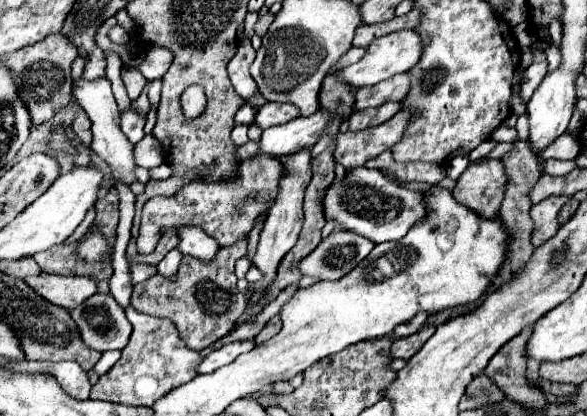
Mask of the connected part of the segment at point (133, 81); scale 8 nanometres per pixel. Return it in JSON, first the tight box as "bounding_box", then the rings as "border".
{"bounding_box":[121,69,147,99],"border":[[[123,69],[121,71],[121,77],[123,77],[123,83],[127,87],[127,93],[131,99],[137,99],[141,93],[143,93],[143,87],[147,85],[147,79],[137,71],[137,69]]]}

